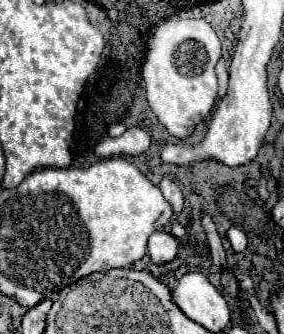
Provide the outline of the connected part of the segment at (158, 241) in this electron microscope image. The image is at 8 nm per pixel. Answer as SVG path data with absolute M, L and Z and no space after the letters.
M156 231L150 235L148 239L148 255L152 259L152 263L156 265L164 265L168 261L172 261L178 253L178 241L166 233L166 231Z

